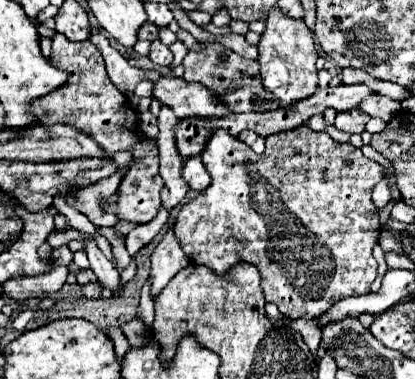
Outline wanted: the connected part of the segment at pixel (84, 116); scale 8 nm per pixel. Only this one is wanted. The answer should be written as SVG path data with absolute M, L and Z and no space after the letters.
M57 32L53 36L53 50L51 50L49 62L55 68L65 70L69 78L57 90L27 104L29 112L37 118L39 126L43 128L51 128L55 124L67 124L87 134L105 150L105 156L103 156L105 160L113 160L115 152L121 152L121 150L131 152L133 160L117 188L117 194L115 194L117 200L101 204L101 210L111 212L119 220L129 220L133 224L151 222L161 206L159 192L163 188L163 180L159 176L157 142L153 138L145 138L145 134L137 130L139 126L137 112L127 104L127 96L119 92L109 80L101 52L89 40L71 42L63 34Z

